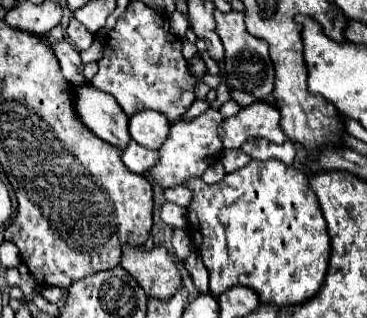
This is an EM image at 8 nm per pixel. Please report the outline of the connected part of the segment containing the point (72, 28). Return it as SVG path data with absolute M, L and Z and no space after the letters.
M75 18L69 20L69 26L67 26L65 32L67 32L69 40L73 42L73 46L77 50L87 50L91 46L91 42L93 42L93 34L81 22L77 22Z

